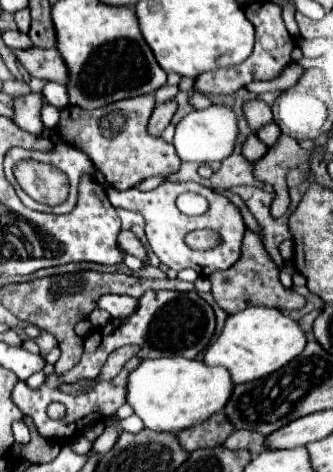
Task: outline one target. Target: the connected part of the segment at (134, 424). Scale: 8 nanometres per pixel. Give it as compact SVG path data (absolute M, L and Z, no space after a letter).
M133 414L132 417L128 417L128 419L116 421L114 424L119 428L120 432L138 433L138 431L142 429L142 421L140 421L135 414Z

